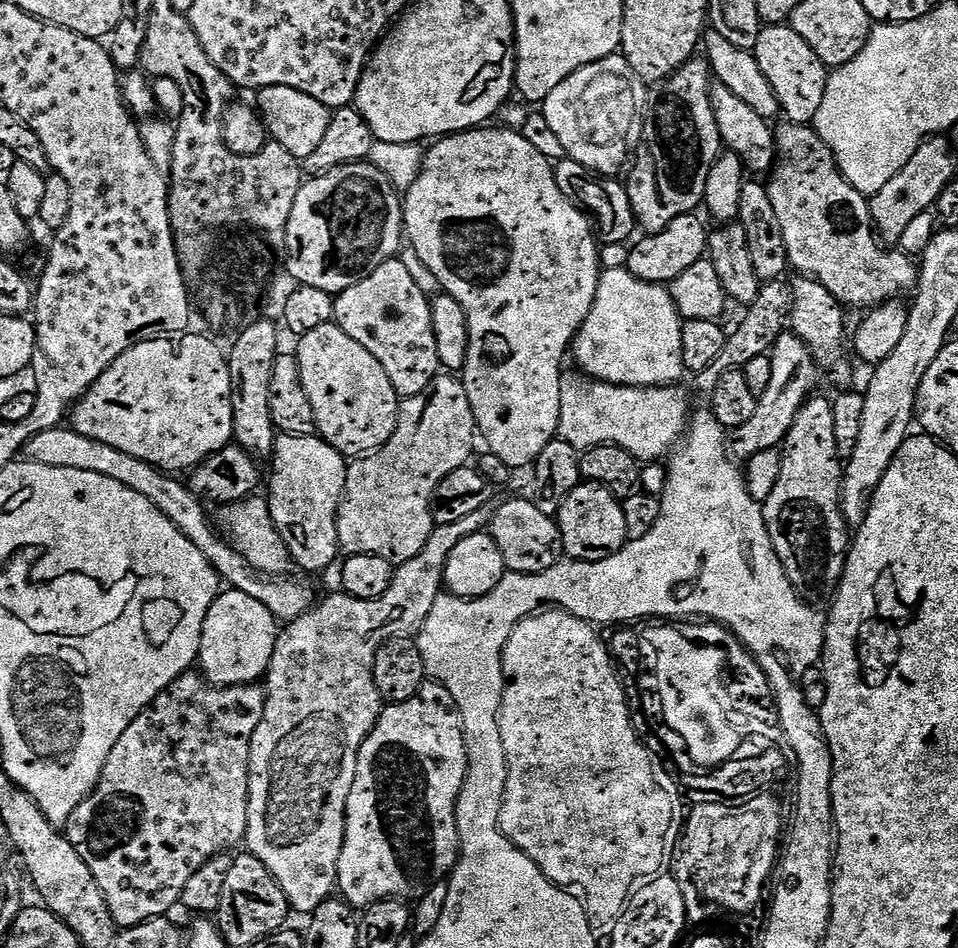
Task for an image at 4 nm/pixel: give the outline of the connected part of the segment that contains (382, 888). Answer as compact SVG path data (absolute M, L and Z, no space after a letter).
M426 682L414 698L388 704L381 711L374 730L370 730L358 750L358 770L354 770L354 786L350 786L350 798L346 802L344 845L338 858L338 892L353 909L366 909L379 900L415 901L456 867L460 855L456 803L467 769L464 731L450 690Z

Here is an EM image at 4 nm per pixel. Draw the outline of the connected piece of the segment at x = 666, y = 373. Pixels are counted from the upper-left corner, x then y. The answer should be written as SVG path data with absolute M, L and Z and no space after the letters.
M627 267L606 269L601 271L594 306L576 331L570 352L573 357L576 355L575 367L595 380L627 388L667 388L675 385L679 381L677 379L686 372L681 354L682 328L683 321L665 285L639 280Z

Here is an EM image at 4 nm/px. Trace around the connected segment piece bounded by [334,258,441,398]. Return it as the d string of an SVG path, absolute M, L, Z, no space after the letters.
M400 258L382 262L382 266L374 270L374 274L350 286L350 290L339 293L334 303L335 323L339 324L343 332L350 334L350 338L354 338L358 346L366 346L366 350L370 350L370 354L374 354L374 358L382 362L382 370L386 370L386 378L390 378L390 386L394 386L397 396L407 398L414 394L422 394L422 390L430 386L432 379L441 371L438 346L434 346L434 330L430 326L430 296L420 289L419 282L412 277L411 270Z

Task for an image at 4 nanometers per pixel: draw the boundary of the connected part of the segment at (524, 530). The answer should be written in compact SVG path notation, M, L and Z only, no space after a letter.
M531 499L508 500L499 509L493 511L490 534L502 550L504 567L508 572L521 572L523 575L538 574L550 570L550 566L559 564L564 556L564 543L560 525L553 517L542 514Z

